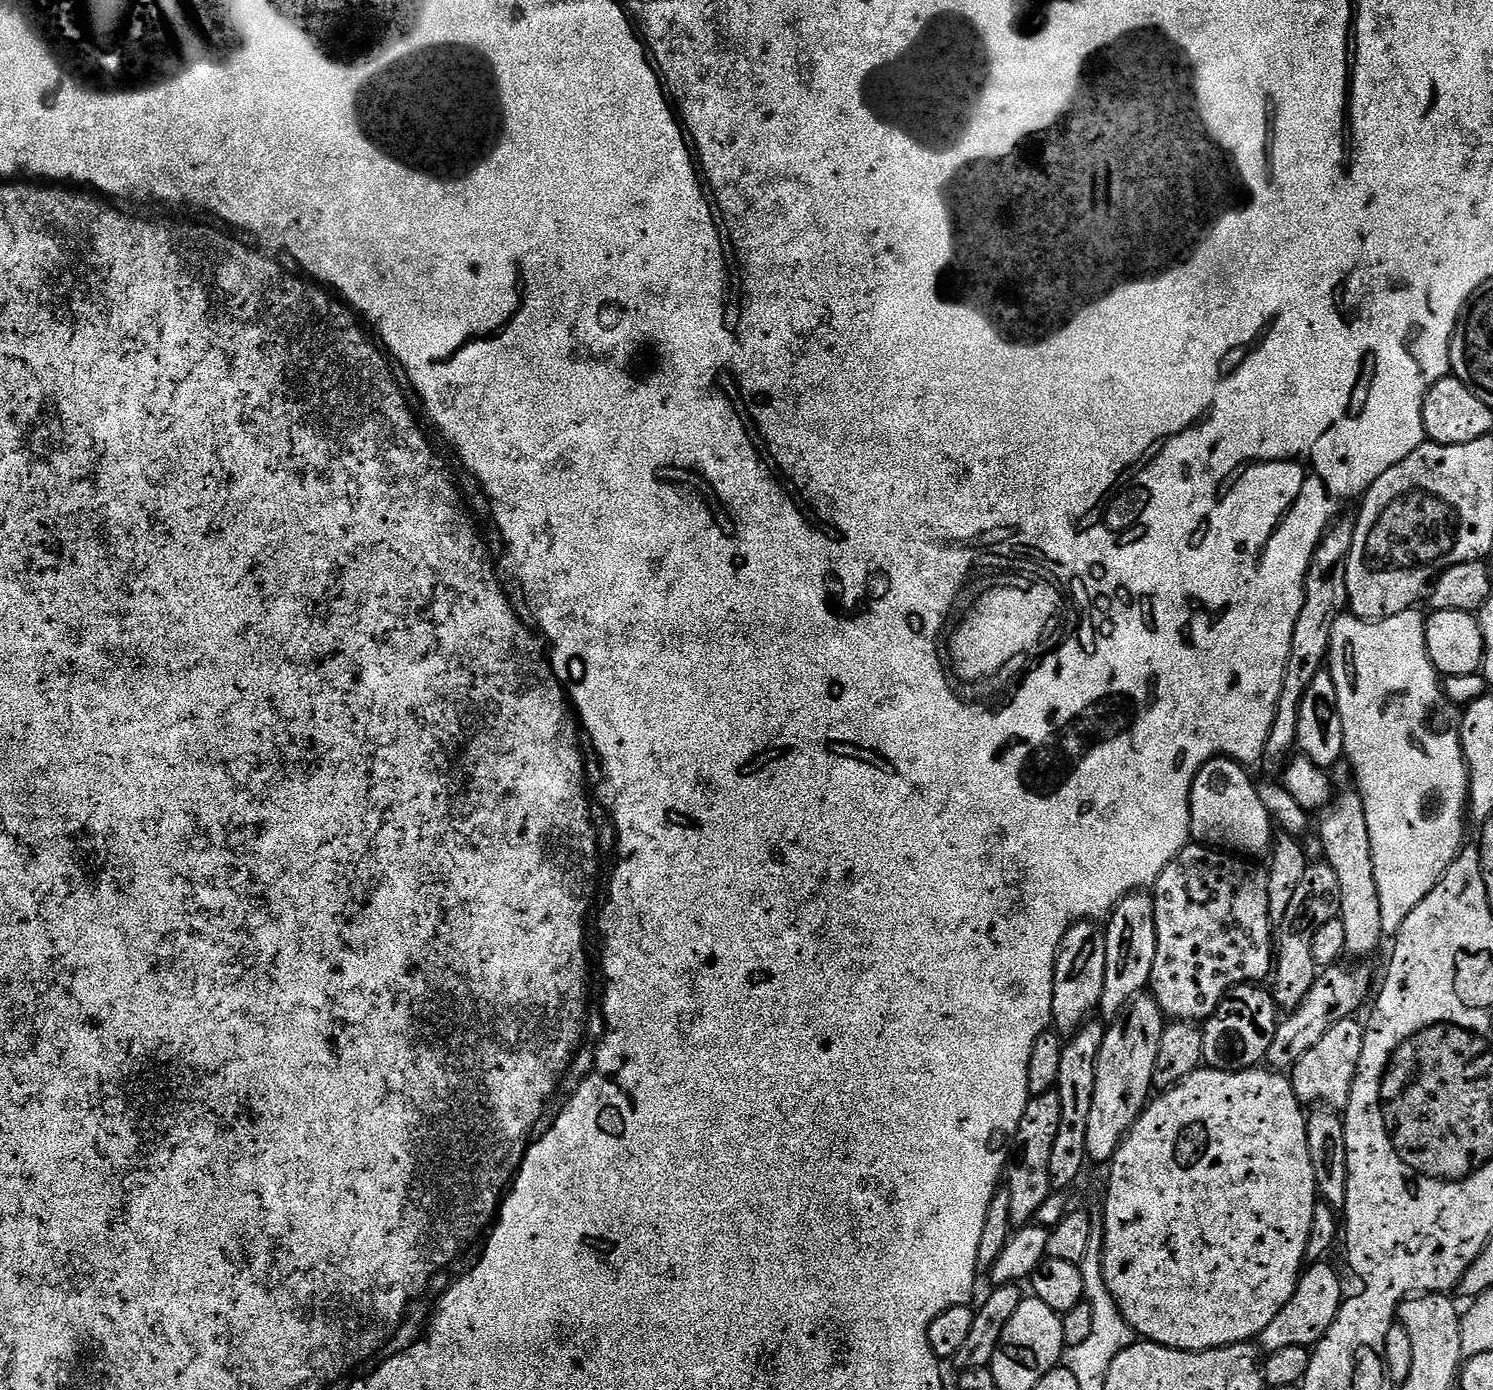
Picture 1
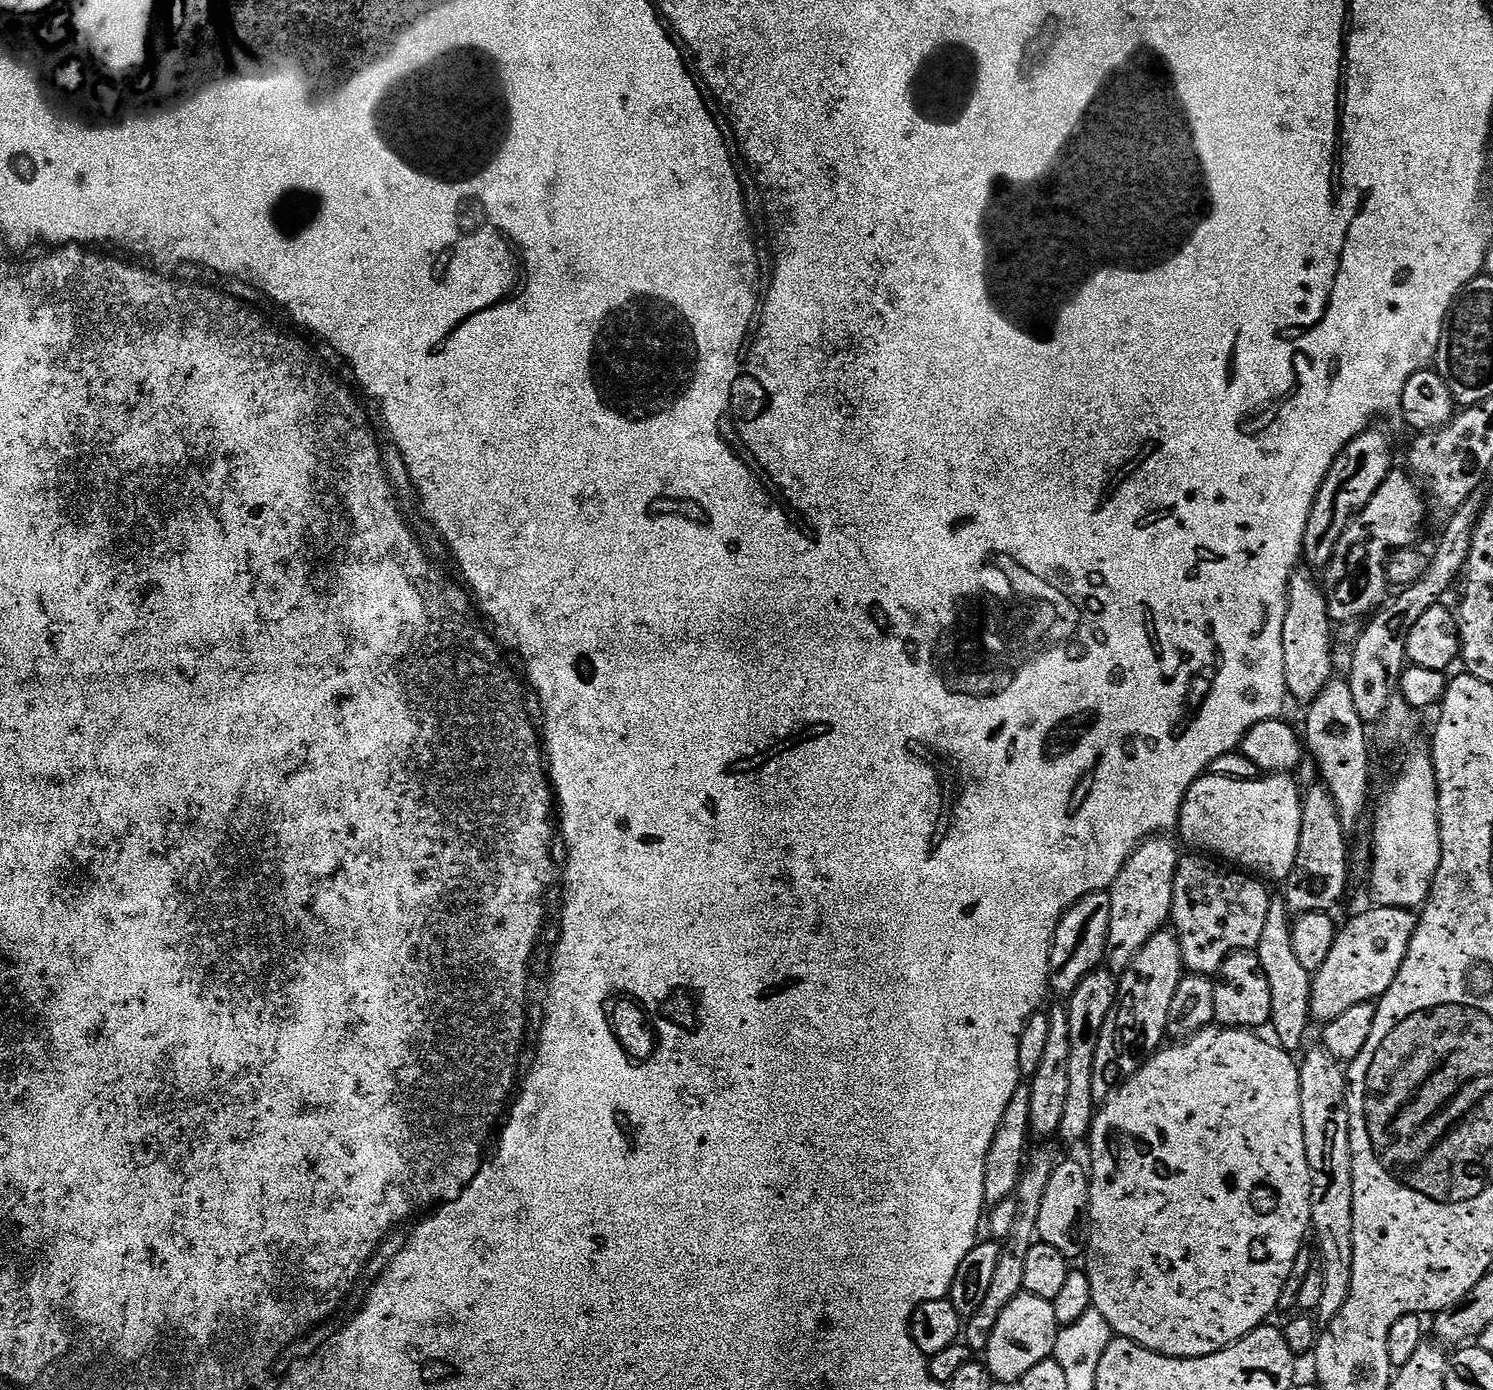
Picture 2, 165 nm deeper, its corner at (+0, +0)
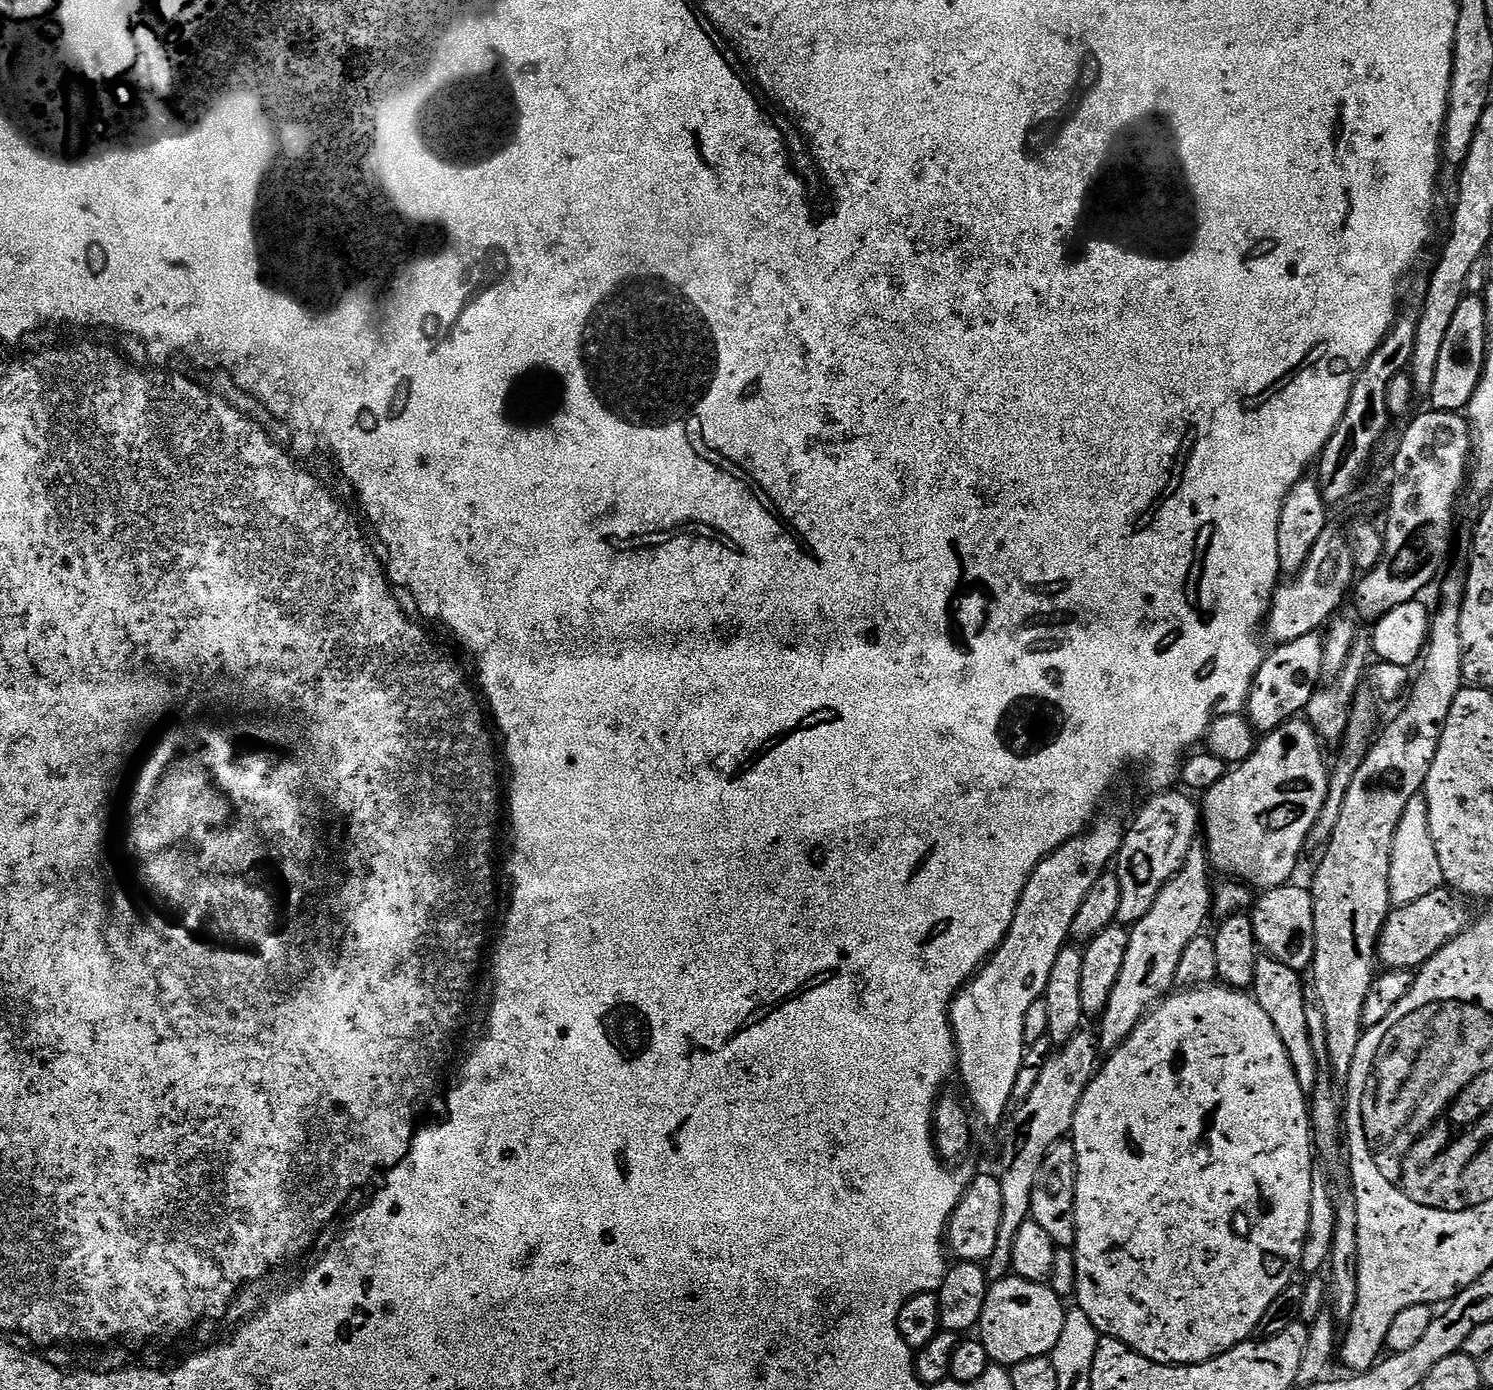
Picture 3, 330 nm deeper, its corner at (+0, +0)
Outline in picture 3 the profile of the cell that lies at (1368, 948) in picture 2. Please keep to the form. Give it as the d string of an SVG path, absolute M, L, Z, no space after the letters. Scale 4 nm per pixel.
M1442 886L1426 894L1426 898L1418 898L1418 902L1393 907L1380 935L1379 963L1388 970L1419 970L1468 927L1470 915L1463 903L1467 904L1457 893Z

